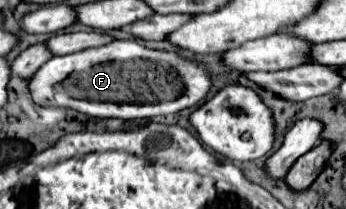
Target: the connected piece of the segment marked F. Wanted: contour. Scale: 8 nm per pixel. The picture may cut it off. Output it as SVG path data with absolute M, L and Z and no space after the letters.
M112 41L108 45L90 47L78 53L48 59L36 75L28 79L32 99L44 107L64 107L84 113L94 119L150 119L160 115L178 113L186 107L196 107L210 89L210 77L200 63L182 59L170 51L154 51L138 45L136 41Z

